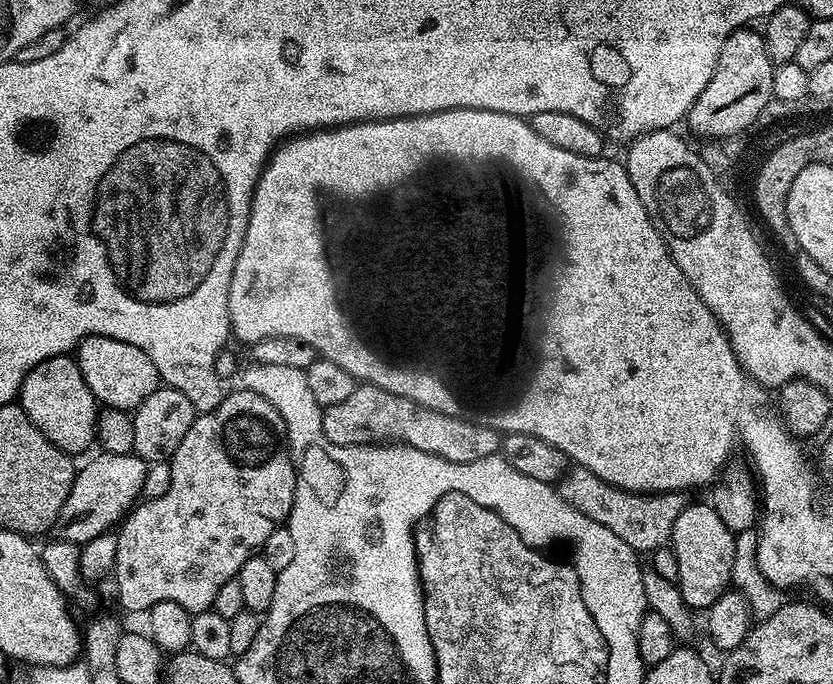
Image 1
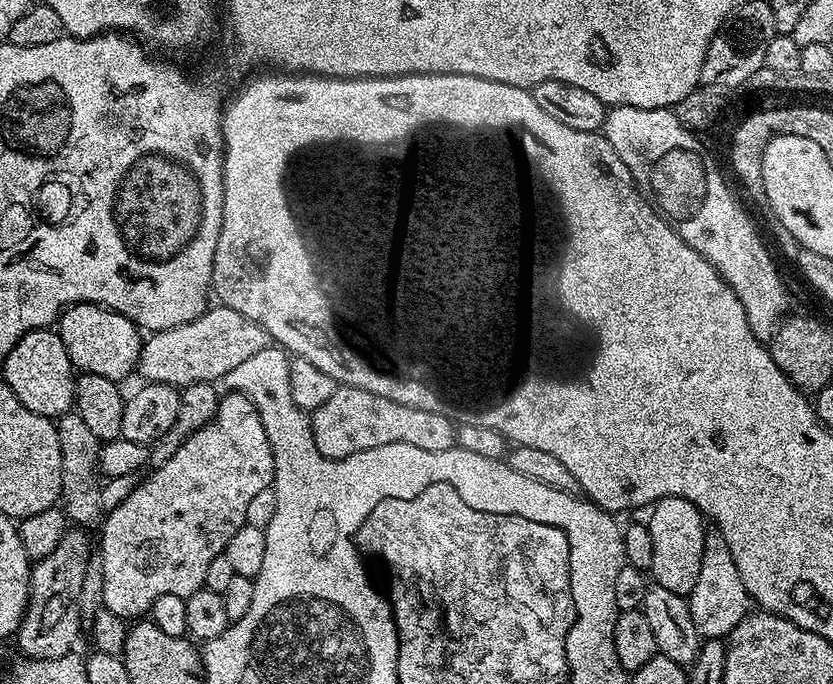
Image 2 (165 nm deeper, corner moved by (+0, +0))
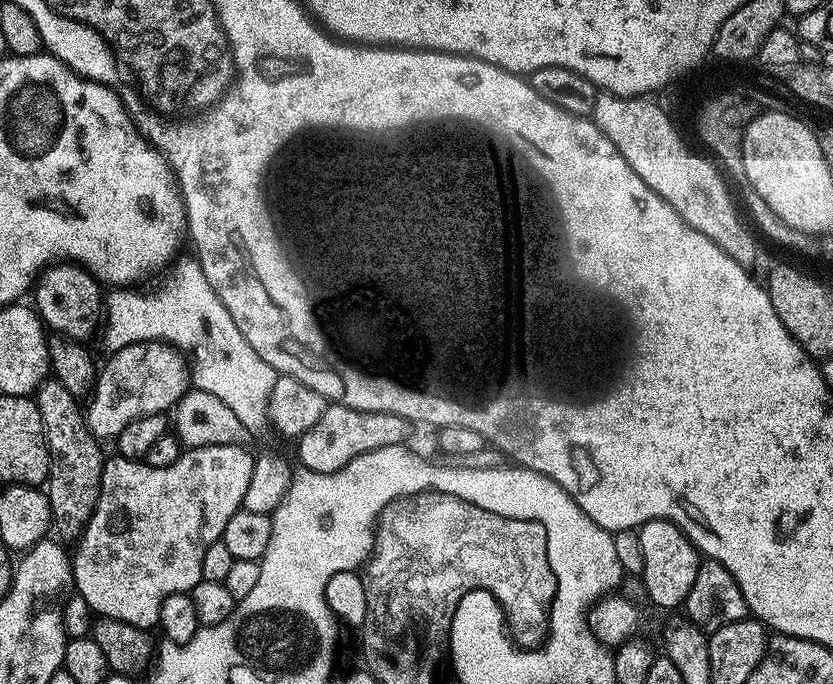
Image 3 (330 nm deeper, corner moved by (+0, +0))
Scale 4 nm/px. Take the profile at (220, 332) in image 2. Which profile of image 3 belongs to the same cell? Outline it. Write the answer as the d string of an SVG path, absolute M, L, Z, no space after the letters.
M143 340L125 348L117 348L111 355L112 357L99 369L96 386L90 392L92 401L86 404L86 423L97 438L115 438L127 424L139 416L149 416L154 412L164 414L175 409L176 403L189 391L190 364L187 359L184 361L185 353L164 343L163 340Z

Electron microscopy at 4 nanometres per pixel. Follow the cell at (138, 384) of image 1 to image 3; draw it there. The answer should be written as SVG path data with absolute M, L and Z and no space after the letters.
M57 262L40 273L34 285L34 293L36 292L34 307L40 319L53 333L68 336L71 340L88 342L88 339L95 334L96 327L99 324L101 327L102 324L102 309L105 307L106 300L103 295L100 297L100 291L102 288L96 277L90 275L85 268L71 262Z

